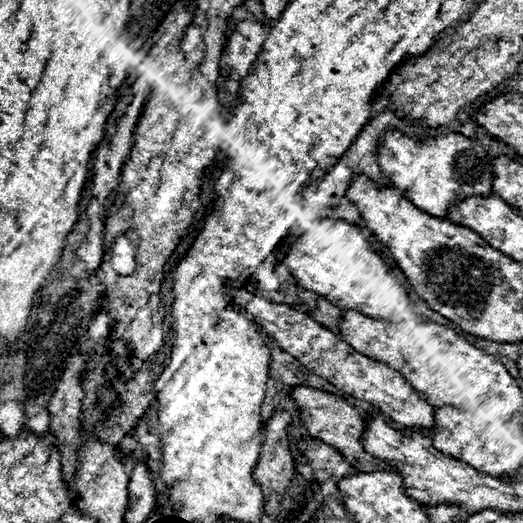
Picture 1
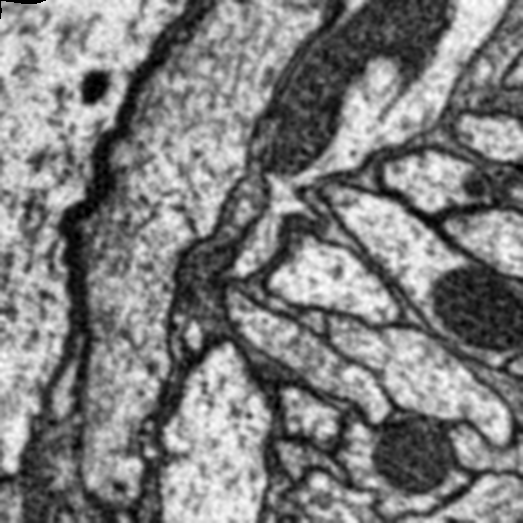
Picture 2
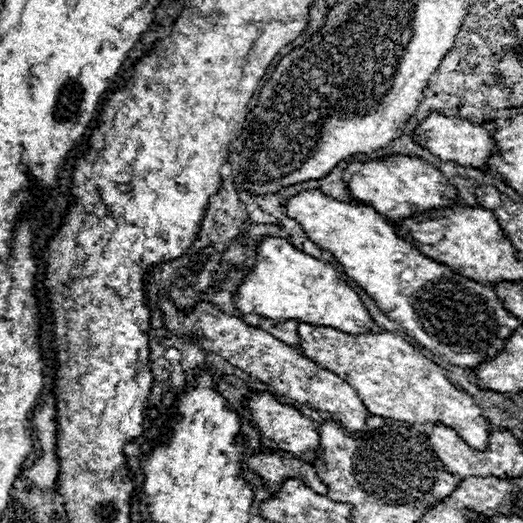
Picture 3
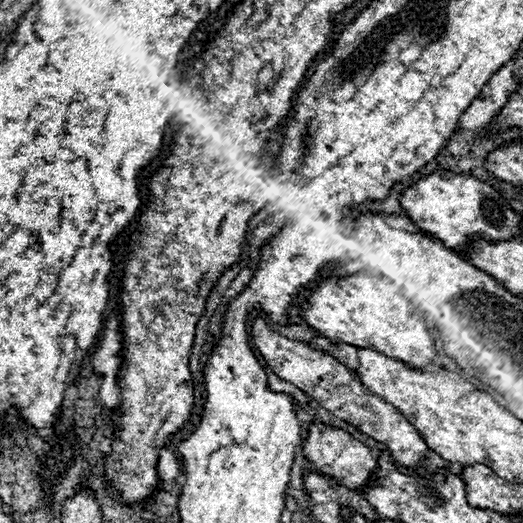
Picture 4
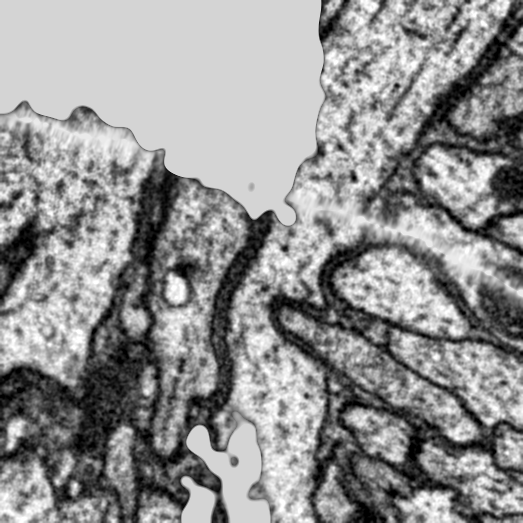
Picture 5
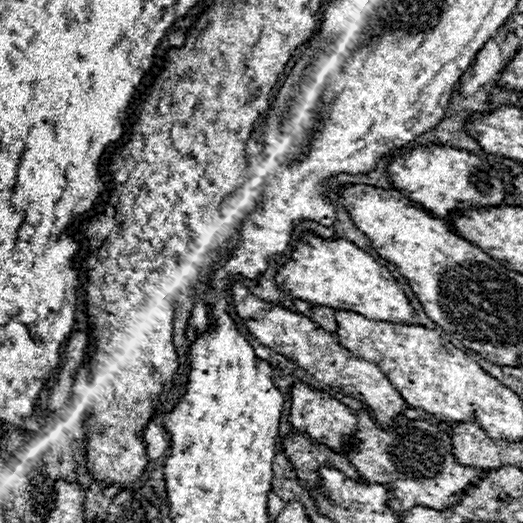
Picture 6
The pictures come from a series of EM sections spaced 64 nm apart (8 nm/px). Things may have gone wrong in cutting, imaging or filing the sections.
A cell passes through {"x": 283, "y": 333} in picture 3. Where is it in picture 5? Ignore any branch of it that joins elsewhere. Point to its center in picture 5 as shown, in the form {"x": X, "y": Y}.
{"x": 375, "y": 330}

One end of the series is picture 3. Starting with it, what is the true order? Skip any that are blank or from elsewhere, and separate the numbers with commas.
3, 2, 6, 4, 5, 1

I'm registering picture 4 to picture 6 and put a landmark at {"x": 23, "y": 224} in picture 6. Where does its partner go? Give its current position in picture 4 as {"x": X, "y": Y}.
{"x": 51, "y": 238}

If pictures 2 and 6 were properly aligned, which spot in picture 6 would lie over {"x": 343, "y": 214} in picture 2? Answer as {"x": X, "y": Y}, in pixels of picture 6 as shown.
{"x": 347, "y": 208}

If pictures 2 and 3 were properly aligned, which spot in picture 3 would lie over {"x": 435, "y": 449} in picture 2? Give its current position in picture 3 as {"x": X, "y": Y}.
{"x": 418, "y": 457}

